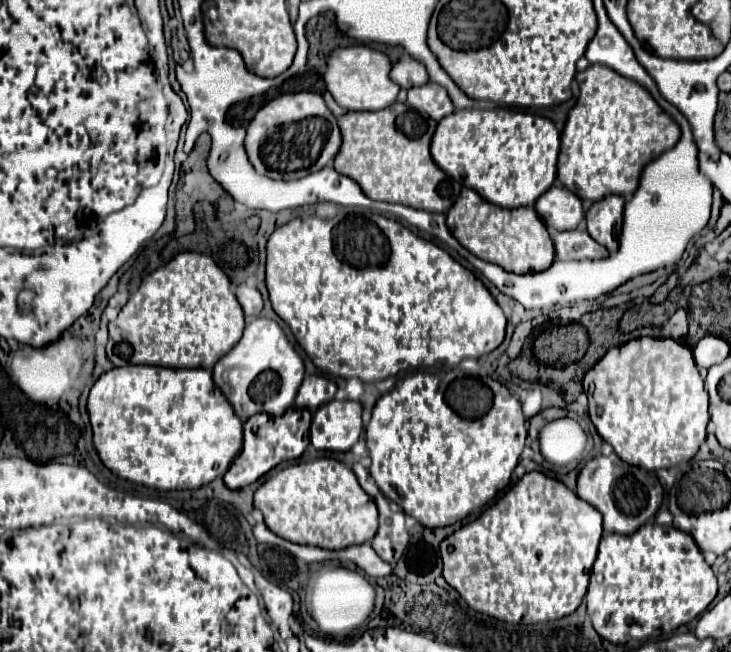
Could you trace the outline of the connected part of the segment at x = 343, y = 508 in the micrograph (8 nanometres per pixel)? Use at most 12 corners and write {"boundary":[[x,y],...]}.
{"boundary":[[330,457],[270,475],[254,493],[292,543],[344,549],[376,535],[378,509]]}

